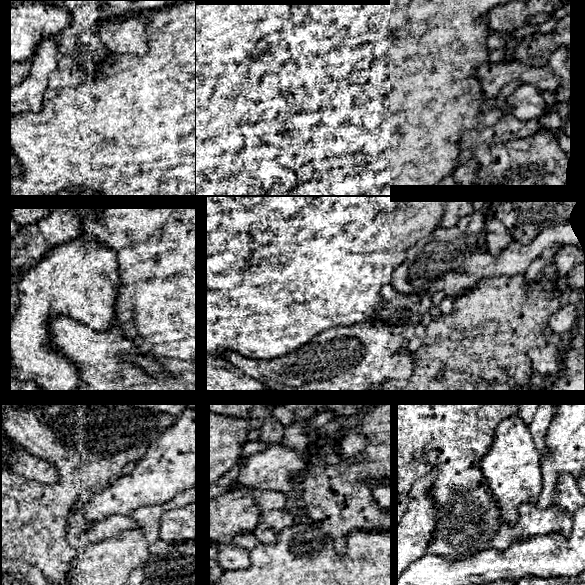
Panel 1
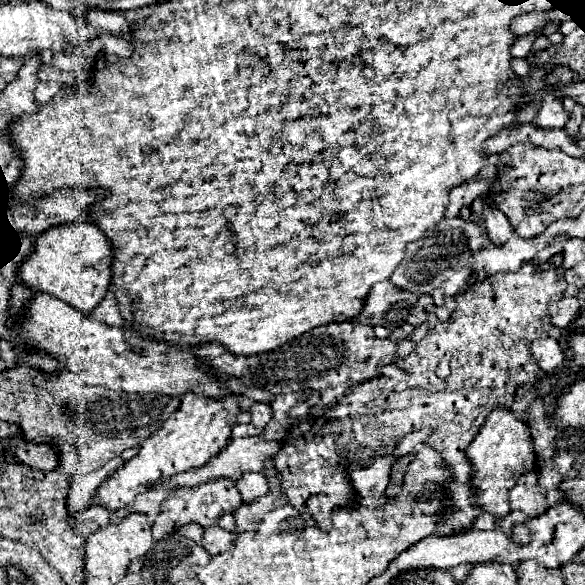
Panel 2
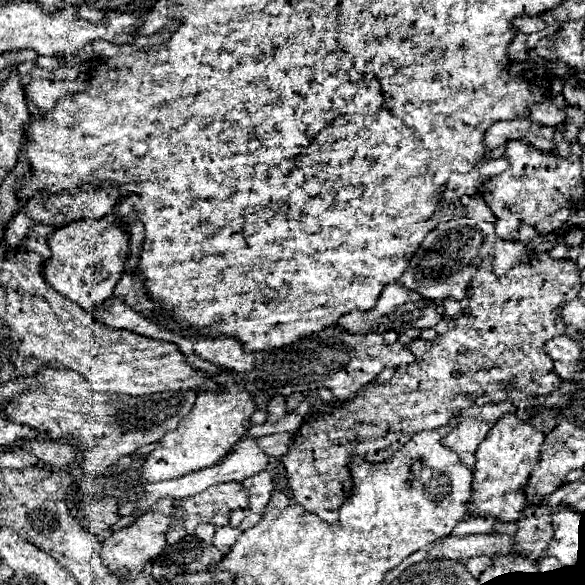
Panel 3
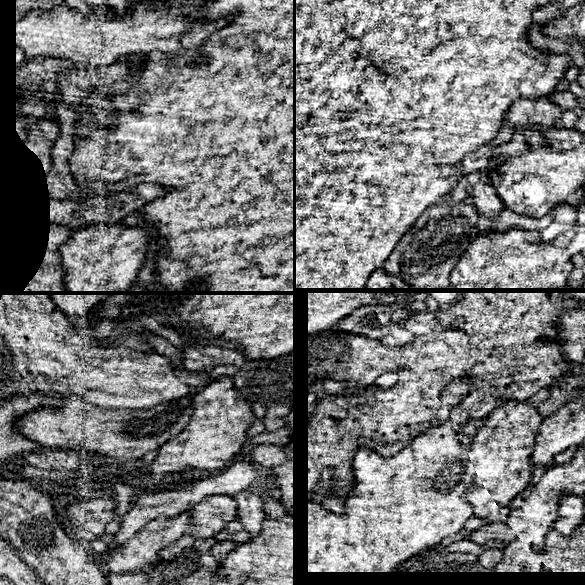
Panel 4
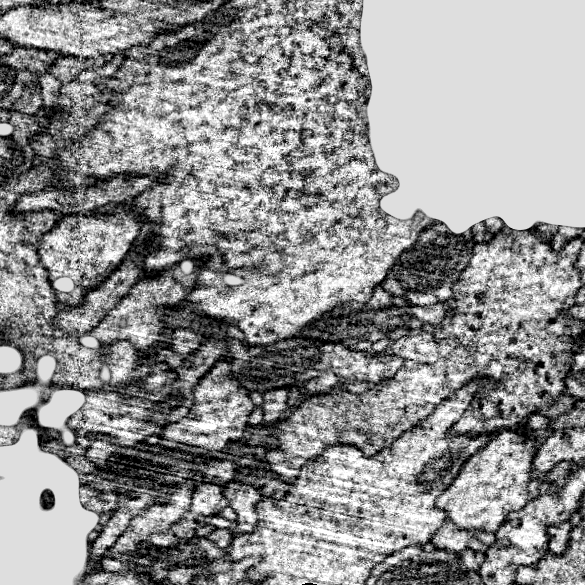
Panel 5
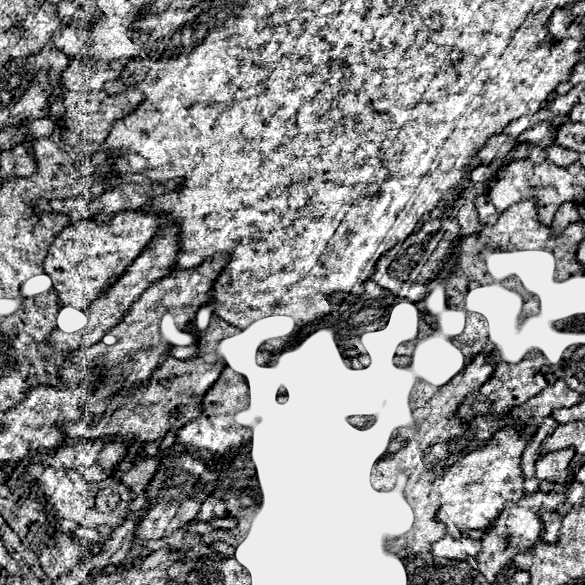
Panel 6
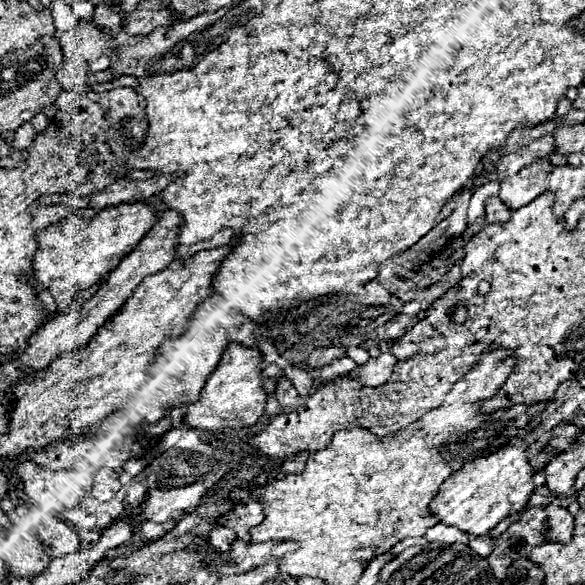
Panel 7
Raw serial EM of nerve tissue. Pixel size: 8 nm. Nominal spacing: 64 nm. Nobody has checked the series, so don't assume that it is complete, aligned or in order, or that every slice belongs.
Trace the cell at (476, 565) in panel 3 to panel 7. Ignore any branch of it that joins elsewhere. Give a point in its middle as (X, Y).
(483, 546)

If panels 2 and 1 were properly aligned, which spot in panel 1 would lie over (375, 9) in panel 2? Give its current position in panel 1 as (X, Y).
(376, 13)

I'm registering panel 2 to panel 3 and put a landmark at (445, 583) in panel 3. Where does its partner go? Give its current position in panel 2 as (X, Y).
(434, 583)

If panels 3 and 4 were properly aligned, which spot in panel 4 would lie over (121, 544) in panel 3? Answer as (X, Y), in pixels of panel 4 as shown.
(115, 556)

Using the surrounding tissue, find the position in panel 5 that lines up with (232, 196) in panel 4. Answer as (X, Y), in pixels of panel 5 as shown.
(211, 188)

